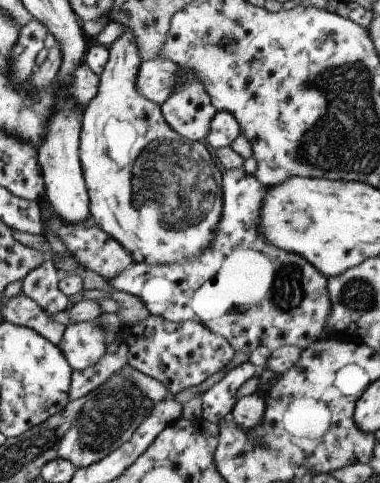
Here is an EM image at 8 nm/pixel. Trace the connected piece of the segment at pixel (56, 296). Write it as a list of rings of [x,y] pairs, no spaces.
[[[44,261],[21,280],[22,293],[49,315],[68,310],[69,296],[59,287],[60,274],[52,261]]]

